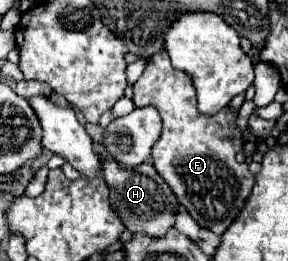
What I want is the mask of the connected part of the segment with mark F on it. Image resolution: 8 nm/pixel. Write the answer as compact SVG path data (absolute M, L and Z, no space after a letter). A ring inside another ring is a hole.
M166 51L152 55L142 77L134 83L134 95L136 107L154 105L164 121L162 135L152 147L156 171L200 227L222 235L244 209L254 187L254 175L248 171L242 155L244 135L236 125L238 111L226 107L218 115L200 115L192 79L170 65Z

